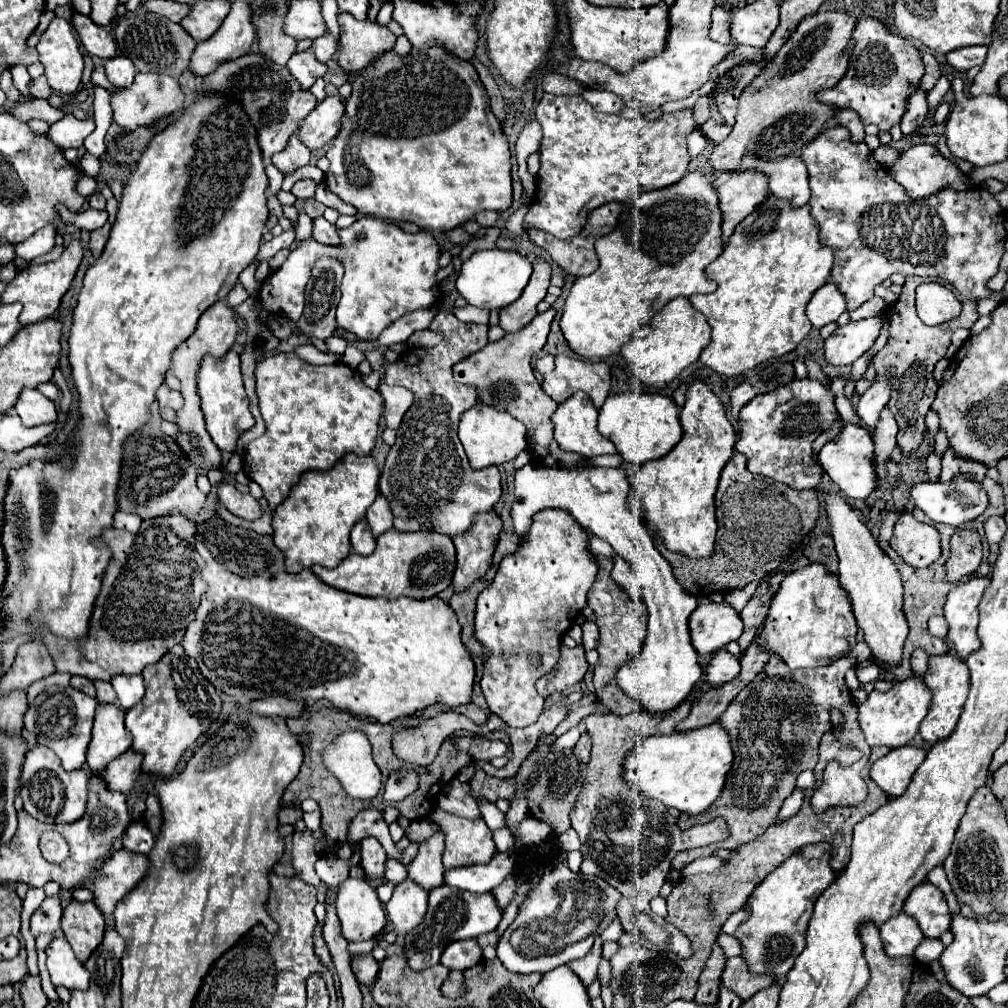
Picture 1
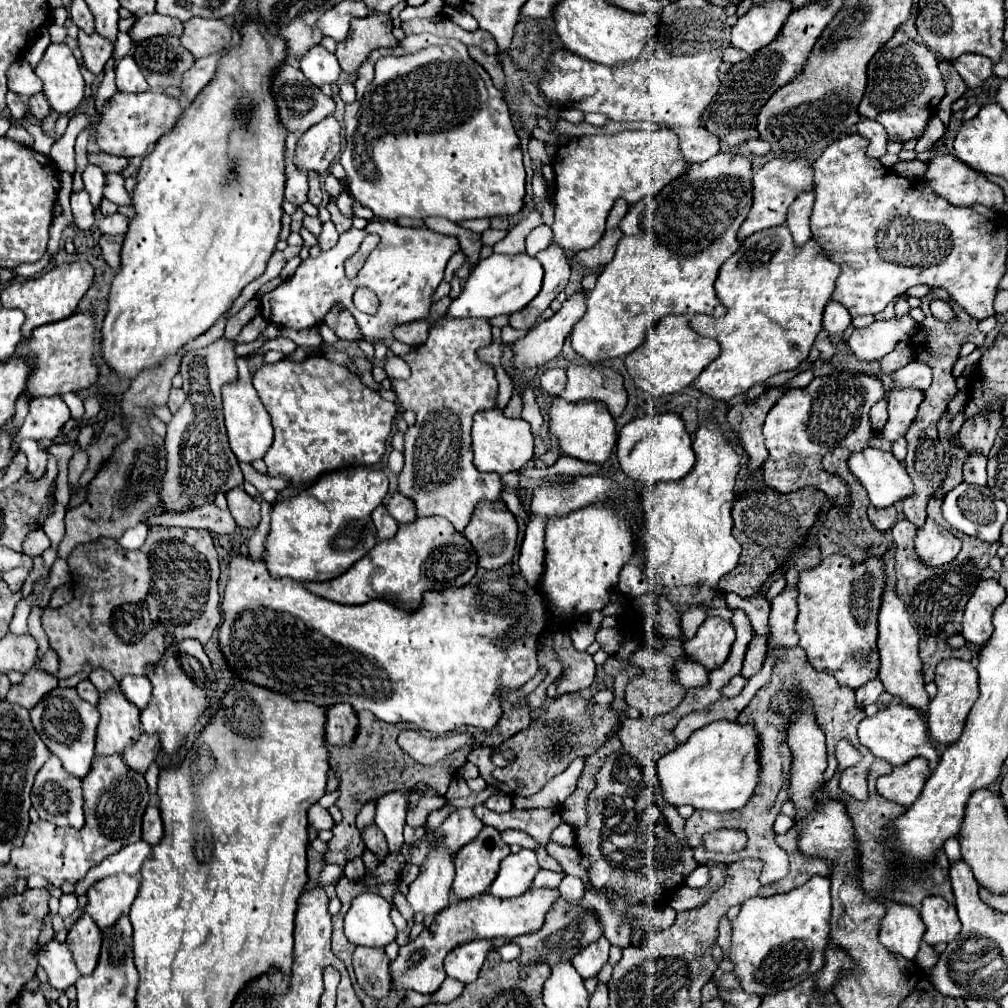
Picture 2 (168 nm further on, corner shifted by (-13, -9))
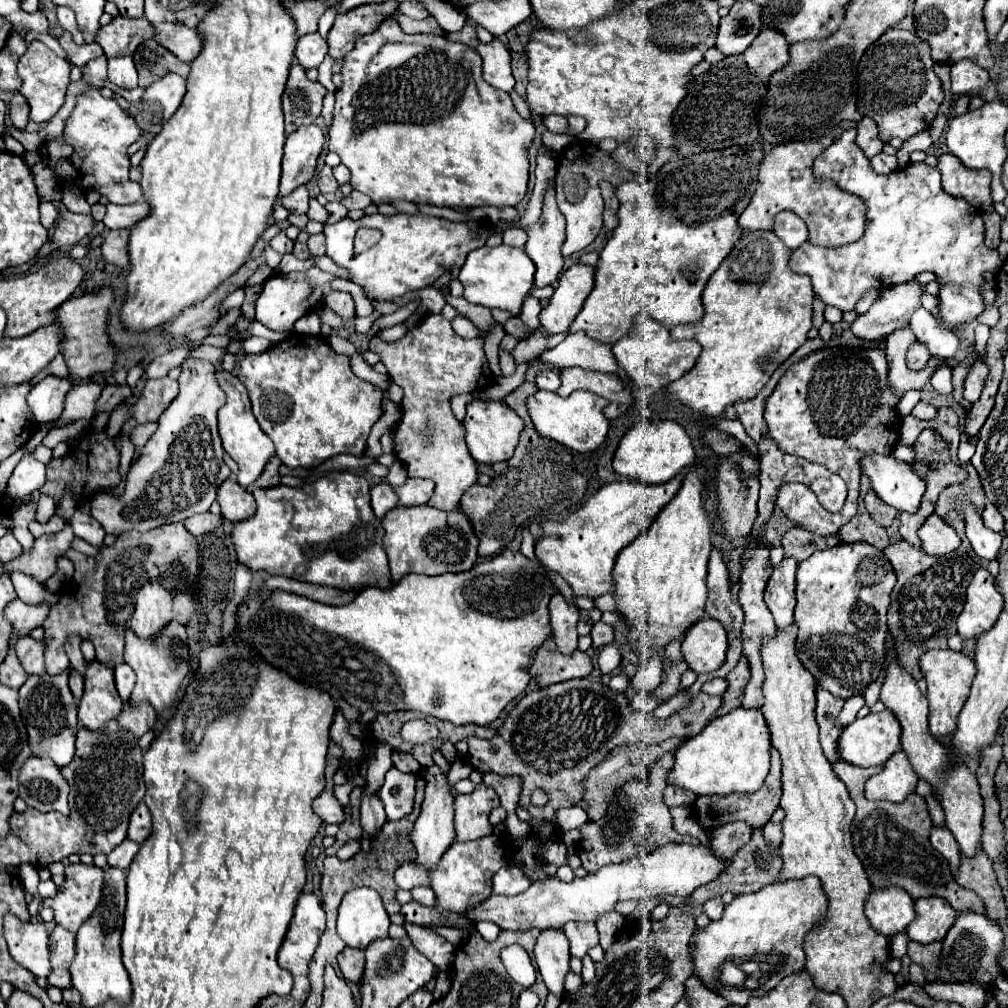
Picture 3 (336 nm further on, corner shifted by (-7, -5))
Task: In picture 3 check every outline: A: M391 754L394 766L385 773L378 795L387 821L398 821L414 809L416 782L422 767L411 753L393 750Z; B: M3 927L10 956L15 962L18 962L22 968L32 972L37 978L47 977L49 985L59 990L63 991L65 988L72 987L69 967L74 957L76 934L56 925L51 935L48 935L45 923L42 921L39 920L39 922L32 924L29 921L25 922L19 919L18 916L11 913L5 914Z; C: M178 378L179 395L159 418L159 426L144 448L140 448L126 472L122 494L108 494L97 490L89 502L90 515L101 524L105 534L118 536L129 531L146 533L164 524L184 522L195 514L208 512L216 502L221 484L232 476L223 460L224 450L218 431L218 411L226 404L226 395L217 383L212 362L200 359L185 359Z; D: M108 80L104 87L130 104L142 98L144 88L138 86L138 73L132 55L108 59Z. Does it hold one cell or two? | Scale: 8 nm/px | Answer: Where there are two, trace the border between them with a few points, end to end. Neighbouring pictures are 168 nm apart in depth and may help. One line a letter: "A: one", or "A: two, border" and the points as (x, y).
A: two, border (393, 767), (406, 773), (412, 771), (418, 774)
B: two, border (49, 935), (47, 944), (50, 972), (47, 977)
C: one
D: two, border (108, 79), (116, 86), (122, 88), (137, 86)

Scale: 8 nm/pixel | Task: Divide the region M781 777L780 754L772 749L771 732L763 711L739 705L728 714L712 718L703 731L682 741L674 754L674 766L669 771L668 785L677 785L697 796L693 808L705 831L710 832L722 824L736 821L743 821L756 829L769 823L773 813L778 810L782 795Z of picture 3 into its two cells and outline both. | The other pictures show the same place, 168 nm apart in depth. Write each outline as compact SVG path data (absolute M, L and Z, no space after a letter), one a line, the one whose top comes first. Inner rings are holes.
M739 705L728 714L712 718L703 731L682 741L674 754L668 785L677 785L698 796L757 792L770 769L771 732L763 711Z
M772 749L770 758L770 769L767 777L757 792L752 793L732 793L732 795L721 797L719 795L698 796L694 802L693 808L696 811L700 826L705 831L713 831L721 827L722 824L728 824L736 821L743 821L748 826L756 829L764 827L769 823L773 813L778 810L780 798L782 795L782 763L780 754Z

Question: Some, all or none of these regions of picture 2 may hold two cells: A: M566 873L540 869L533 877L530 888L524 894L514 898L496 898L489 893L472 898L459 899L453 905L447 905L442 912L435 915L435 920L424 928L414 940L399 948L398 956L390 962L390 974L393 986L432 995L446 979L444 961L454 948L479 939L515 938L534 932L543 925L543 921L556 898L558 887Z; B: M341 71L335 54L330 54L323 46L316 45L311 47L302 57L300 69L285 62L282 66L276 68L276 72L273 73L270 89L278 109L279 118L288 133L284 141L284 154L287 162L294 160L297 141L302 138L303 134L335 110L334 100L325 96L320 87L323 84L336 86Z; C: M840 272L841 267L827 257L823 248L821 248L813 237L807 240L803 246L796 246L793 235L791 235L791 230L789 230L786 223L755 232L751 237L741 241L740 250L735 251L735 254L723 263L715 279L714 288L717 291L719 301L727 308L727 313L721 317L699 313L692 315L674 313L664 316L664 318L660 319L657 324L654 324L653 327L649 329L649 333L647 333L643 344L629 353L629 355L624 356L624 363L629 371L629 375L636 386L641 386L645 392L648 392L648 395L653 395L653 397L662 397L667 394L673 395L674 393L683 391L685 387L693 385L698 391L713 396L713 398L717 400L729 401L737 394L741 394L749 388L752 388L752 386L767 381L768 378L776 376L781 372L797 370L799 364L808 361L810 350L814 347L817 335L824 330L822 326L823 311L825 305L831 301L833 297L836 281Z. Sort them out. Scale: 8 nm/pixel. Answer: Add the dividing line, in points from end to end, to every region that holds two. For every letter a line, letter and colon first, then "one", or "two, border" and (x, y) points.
A: two, border (557, 889), (541, 887), (528, 890)
B: two, border (300, 68), (300, 71), (319, 87)
C: two, border (690, 315), (688, 323), (700, 335), (714, 338), (719, 345), (719, 353), (692, 384)

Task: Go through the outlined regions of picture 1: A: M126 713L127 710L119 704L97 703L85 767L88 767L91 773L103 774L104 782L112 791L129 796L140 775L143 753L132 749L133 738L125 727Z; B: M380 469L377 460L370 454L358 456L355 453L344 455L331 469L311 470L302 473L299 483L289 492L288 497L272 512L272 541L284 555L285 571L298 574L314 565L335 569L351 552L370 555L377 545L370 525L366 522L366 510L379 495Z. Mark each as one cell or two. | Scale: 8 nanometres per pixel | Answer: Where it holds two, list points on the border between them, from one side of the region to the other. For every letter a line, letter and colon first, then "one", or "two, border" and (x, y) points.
A: two, border (131, 748), (113, 758), (106, 765), (103, 773)
B: two, border (364, 518), (362, 517), (350, 529), (349, 540), (353, 551)

